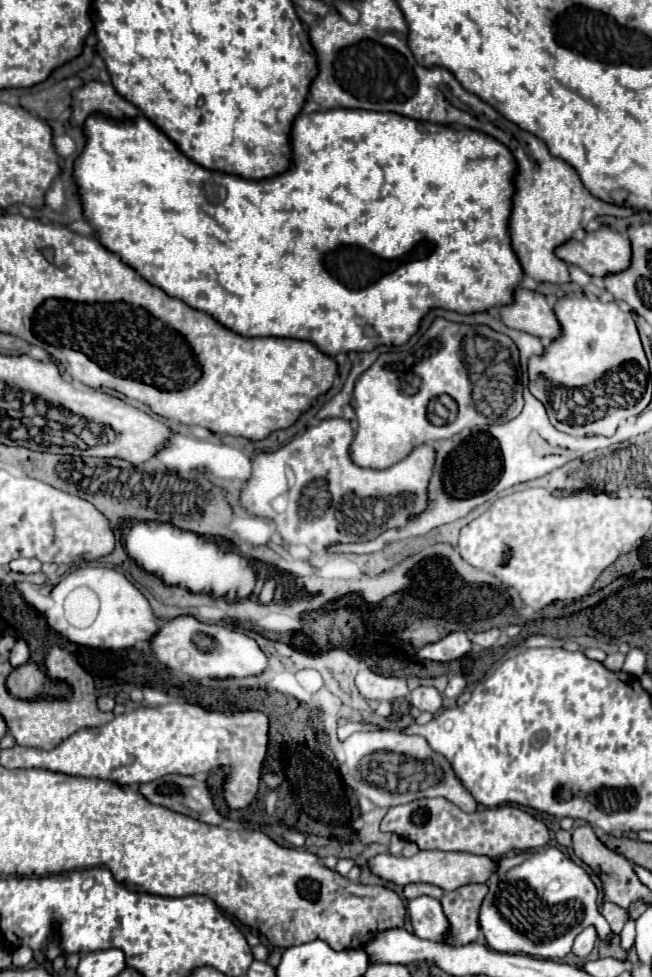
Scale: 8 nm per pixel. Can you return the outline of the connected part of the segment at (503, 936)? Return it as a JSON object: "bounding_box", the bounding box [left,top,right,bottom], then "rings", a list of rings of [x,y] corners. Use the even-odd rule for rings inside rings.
{"bounding_box":[478,847,612,959],"rings":[[[542,847],[530,853],[526,861],[506,873],[488,879],[488,895],[482,901],[478,923],[490,949],[498,953],[526,953],[538,959],[562,959],[570,953],[574,937],[588,925],[594,925],[600,941],[612,929],[598,913],[598,889],[588,873],[562,855],[556,847]]]}

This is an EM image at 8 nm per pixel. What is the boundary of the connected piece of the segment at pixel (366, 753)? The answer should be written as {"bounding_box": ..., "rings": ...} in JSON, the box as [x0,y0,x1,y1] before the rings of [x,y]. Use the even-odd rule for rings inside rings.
{"bounding_box":[340,729,476,813],"rings":[[[396,729],[354,733],[344,741],[340,775],[354,795],[362,795],[378,807],[396,807],[422,797],[444,797],[466,813],[476,809],[474,797],[456,779],[452,765],[432,751],[420,735],[402,735]]]}

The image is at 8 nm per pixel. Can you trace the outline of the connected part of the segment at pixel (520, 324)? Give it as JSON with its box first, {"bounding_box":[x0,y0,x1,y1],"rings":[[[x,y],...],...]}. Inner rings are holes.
{"bounding_box":[498,287,560,339],"rings":[[[516,287],[514,301],[510,305],[498,307],[498,311],[500,321],[512,329],[530,333],[540,339],[556,339],[560,335],[558,319],[540,291]]]}

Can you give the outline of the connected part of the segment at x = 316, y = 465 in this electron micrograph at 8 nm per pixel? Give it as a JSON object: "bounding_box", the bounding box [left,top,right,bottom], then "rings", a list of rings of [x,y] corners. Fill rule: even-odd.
{"bounding_box":[240,419,436,551],"rings":[[[324,419],[318,425],[308,427],[300,437],[294,437],[290,443],[278,451],[258,453],[252,459],[252,475],[240,491],[240,505],[256,515],[266,517],[276,525],[276,531],[288,545],[304,545],[310,551],[320,551],[334,543],[358,543],[378,537],[382,531],[392,527],[402,527],[408,517],[426,509],[426,487],[428,477],[434,469],[436,451],[432,445],[418,445],[406,459],[394,463],[388,469],[362,469],[350,461],[348,447],[352,443],[354,431],[350,421]]]}

